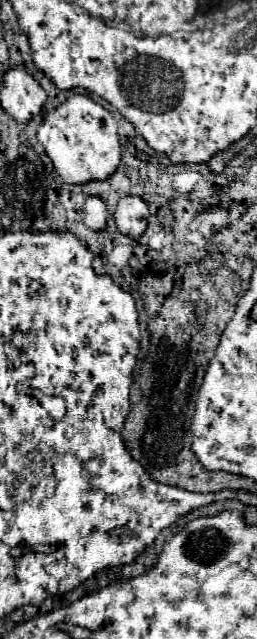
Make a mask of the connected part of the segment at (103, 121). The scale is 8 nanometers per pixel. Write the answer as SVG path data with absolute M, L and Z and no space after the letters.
M75 94L45 114L37 140L53 160L55 170L67 184L83 184L89 180L109 178L121 162L121 144L117 138L117 122L107 108L89 96Z

